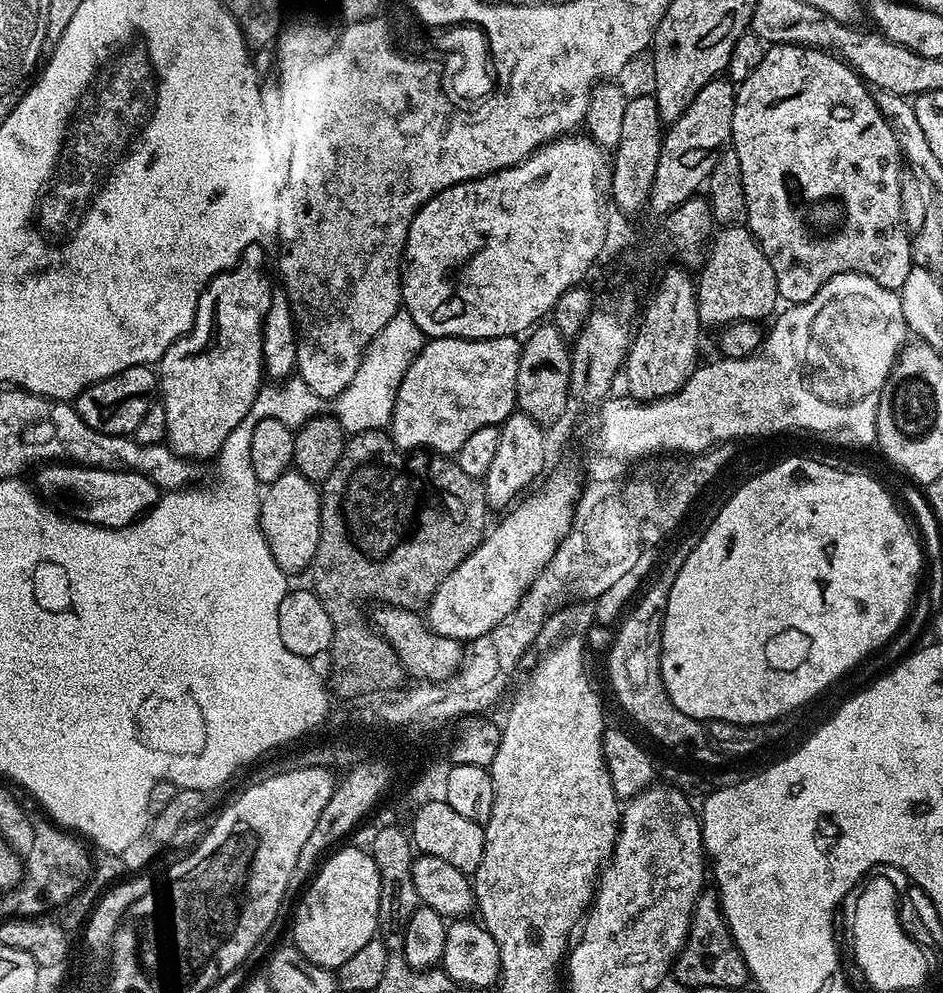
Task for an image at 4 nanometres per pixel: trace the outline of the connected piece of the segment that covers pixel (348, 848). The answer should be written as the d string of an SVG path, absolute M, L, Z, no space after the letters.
M347 844L337 847L316 868L299 897L300 905L292 920L290 916L291 939L302 950L302 954L325 966L342 962L342 958L354 954L358 946L369 943L376 936L380 868L367 847Z

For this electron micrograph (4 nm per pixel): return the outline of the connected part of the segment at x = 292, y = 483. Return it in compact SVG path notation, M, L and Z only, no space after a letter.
M289 470L274 482L257 487L256 517L267 553L271 556L281 577L300 578L309 571L313 561L314 534L316 533L316 510L314 492L303 476Z

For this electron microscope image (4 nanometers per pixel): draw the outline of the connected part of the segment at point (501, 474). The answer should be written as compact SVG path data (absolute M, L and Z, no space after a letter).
M512 418L504 424L498 450L486 469L486 474L480 477L485 512L499 514L512 507L512 503L520 497L521 493L533 486L545 474L544 467L548 456L546 448L544 452L544 444L546 444L545 437L540 435L531 421L525 418Z

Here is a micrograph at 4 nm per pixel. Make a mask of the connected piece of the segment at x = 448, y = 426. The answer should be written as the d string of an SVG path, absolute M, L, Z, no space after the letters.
M524 336L429 343L400 395L399 431L416 440L412 442L423 442L440 450L456 450L478 426L504 424L516 408L518 370L525 347Z

